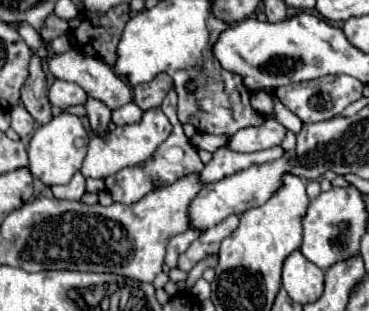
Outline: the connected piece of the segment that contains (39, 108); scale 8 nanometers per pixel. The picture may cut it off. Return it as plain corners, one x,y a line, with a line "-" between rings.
37,56
31,58
29,64
29,78
25,86
21,88
21,100
27,108
27,112
35,118
39,124
47,124
53,118
51,104
47,100
47,80
41,66
41,60

